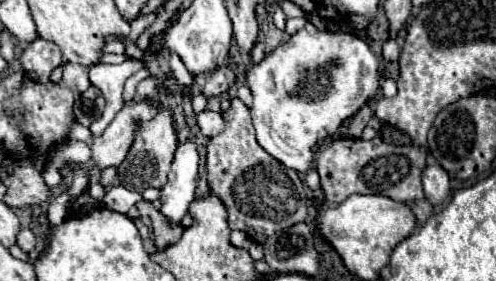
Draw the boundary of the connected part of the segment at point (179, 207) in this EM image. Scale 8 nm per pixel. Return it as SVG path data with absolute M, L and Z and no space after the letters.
M192 141L178 143L174 163L168 173L168 183L162 187L162 197L160 197L160 201L162 201L160 213L164 215L164 219L168 221L170 227L180 225L182 217L188 213L188 207L196 197L196 193L194 193L196 191L196 177L198 177L198 149L196 149L196 145Z

